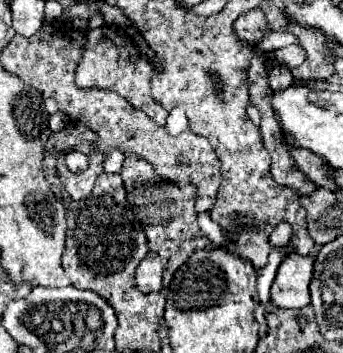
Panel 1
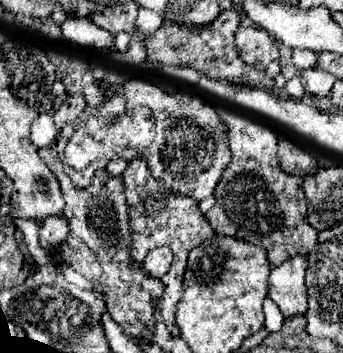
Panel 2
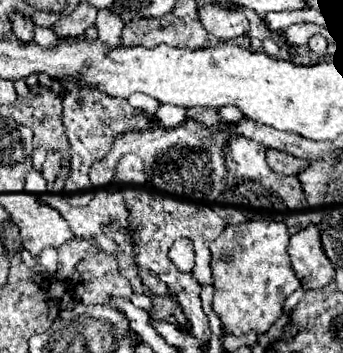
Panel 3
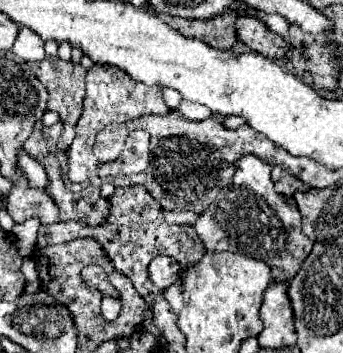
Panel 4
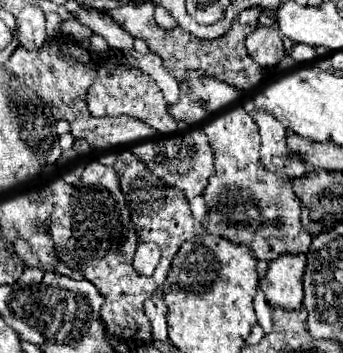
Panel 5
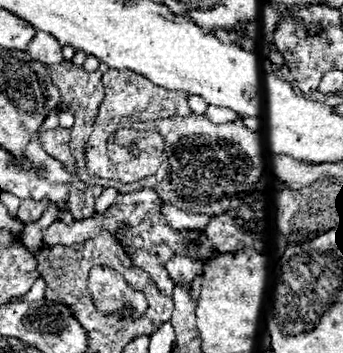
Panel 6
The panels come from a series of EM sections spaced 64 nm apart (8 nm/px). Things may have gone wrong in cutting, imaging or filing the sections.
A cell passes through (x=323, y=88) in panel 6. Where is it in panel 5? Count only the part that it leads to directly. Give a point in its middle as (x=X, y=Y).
(x=340, y=62)

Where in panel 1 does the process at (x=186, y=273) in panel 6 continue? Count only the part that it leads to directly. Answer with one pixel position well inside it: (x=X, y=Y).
(x=149, y=275)

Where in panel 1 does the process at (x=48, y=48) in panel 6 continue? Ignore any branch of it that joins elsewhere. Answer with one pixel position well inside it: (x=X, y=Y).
(x=28, y=10)

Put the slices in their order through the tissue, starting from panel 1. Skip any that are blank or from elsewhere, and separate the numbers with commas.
1, 5, 2, 3, 4, 6

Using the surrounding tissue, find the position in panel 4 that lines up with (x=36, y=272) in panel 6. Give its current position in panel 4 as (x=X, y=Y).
(x=26, y=272)

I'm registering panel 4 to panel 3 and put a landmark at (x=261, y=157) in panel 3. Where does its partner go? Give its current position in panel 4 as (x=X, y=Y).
(x=265, y=172)

